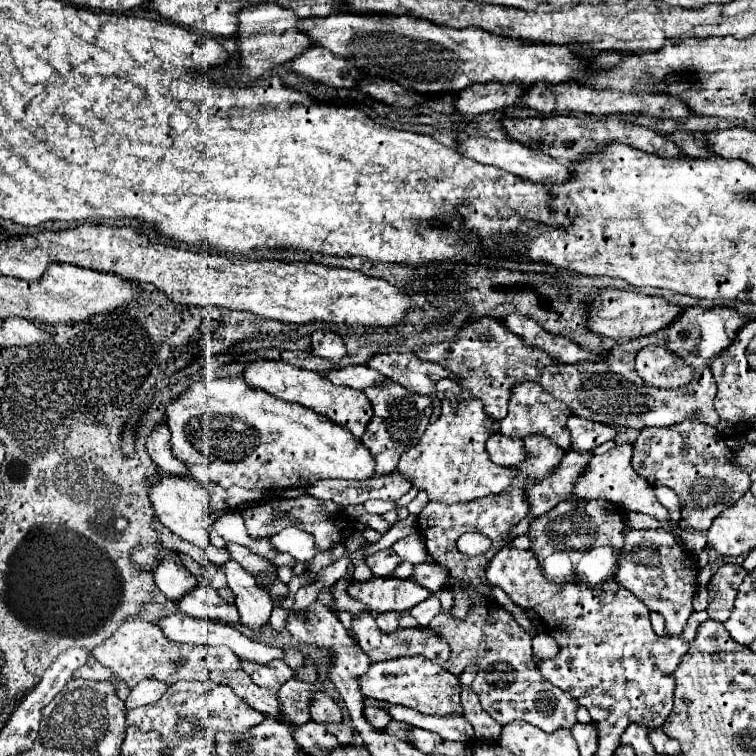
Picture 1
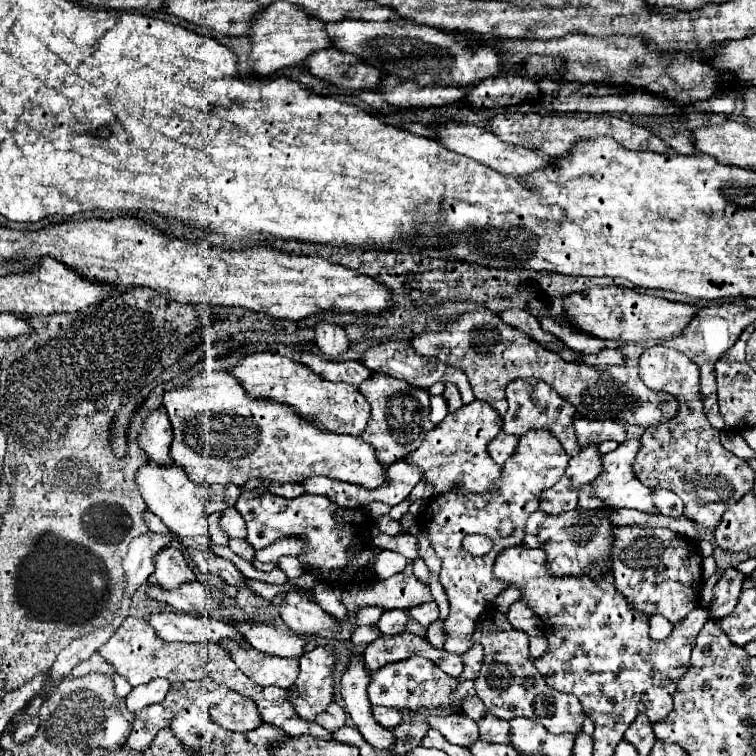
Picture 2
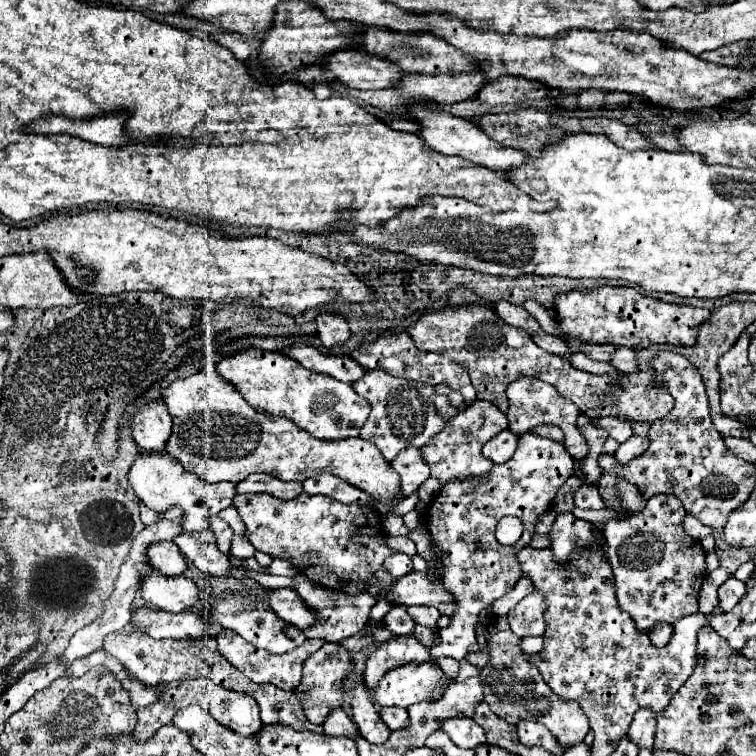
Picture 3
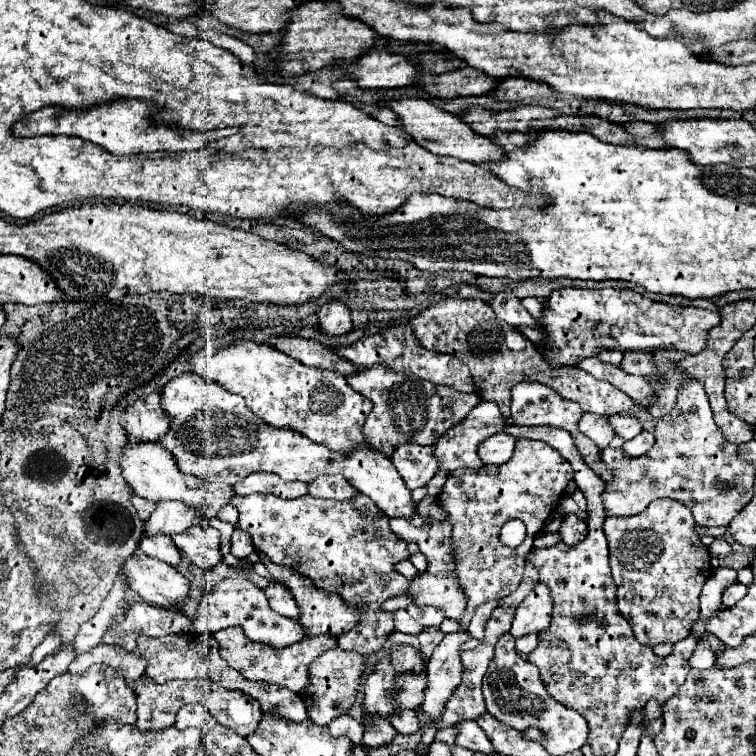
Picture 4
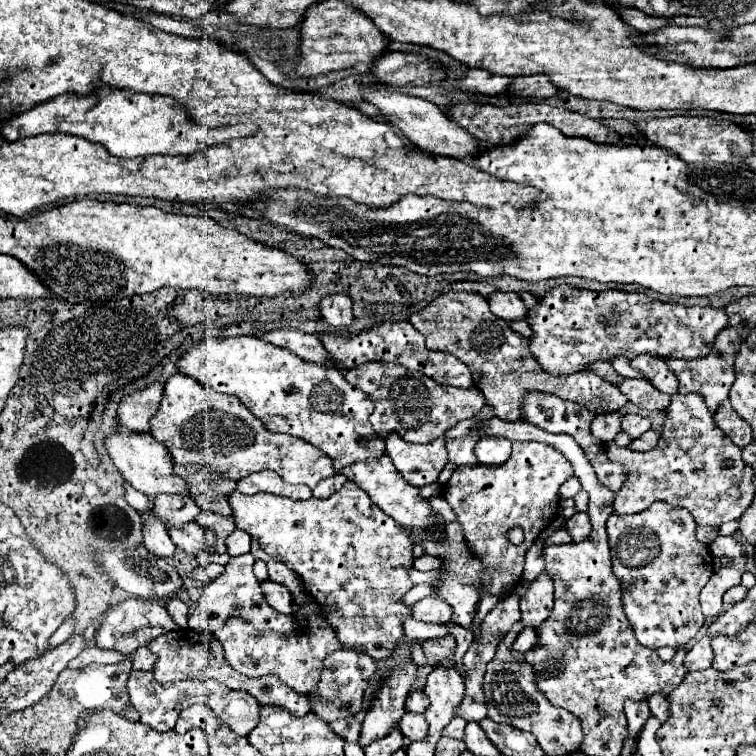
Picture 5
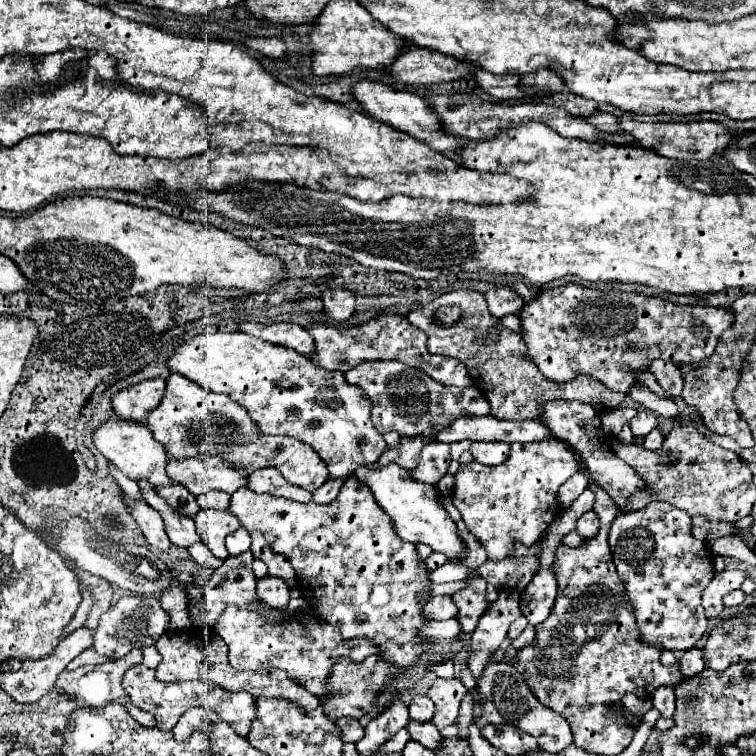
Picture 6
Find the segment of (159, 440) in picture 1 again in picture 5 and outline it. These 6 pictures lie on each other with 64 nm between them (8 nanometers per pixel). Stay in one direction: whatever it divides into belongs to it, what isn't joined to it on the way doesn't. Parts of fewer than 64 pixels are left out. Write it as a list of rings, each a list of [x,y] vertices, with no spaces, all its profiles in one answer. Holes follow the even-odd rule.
[[[154,382],[130,396],[124,396],[118,404],[118,422],[132,432],[150,432],[148,420],[158,412],[164,384]]]

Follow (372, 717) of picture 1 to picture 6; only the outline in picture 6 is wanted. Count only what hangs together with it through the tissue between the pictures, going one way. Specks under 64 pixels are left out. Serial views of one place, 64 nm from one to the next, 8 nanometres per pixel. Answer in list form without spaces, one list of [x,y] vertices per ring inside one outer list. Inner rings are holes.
[[[412,720],[408,722],[408,728],[406,728],[408,732],[410,732],[410,738],[412,740],[416,740],[416,742],[420,742],[422,746],[426,746],[426,748],[430,748],[432,752],[438,752],[444,744],[442,744],[442,734],[438,732],[438,728],[432,724],[432,722],[428,722],[428,724],[412,724]]]

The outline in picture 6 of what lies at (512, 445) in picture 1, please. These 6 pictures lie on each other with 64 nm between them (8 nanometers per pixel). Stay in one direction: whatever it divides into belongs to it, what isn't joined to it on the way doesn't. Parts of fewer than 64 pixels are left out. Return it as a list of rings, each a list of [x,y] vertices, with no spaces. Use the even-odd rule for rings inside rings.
[[[472,442],[470,446],[474,460],[478,460],[480,464],[488,464],[488,466],[502,464],[508,458],[508,450],[510,446],[504,442]]]

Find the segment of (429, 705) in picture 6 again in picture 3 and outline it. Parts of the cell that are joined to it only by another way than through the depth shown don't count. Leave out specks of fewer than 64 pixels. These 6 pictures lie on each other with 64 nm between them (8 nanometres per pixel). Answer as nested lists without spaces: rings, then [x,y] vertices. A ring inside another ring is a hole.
[[[406,664],[394,668],[380,680],[374,692],[374,704],[410,708],[416,702],[426,702],[430,692],[444,688],[446,676],[434,664]]]

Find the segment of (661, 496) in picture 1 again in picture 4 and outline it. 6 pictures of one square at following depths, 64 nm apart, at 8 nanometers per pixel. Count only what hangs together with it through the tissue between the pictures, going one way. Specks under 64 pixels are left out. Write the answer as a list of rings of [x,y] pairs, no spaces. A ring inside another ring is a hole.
[[[654,500],[644,512],[636,514],[636,516],[608,516],[606,522],[604,522],[604,534],[608,538],[608,544],[610,544],[610,566],[612,566],[612,578],[616,580],[616,586],[618,586],[618,608],[620,612],[626,616],[626,620],[630,622],[632,630],[634,630],[634,636],[638,638],[638,642],[646,644],[646,646],[656,646],[656,644],[664,644],[664,642],[670,642],[670,644],[676,644],[680,640],[684,640],[696,626],[696,622],[700,620],[700,602],[698,602],[698,596],[700,596],[700,590],[706,582],[706,578],[712,574],[712,564],[710,564],[710,552],[708,548],[700,542],[698,534],[694,532],[694,516],[688,508],[684,508],[684,504],[680,502],[674,502],[674,500]]]

